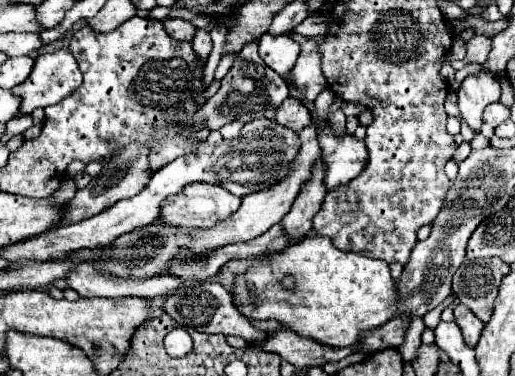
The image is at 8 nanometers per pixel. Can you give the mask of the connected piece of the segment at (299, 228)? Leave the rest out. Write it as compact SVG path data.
M320 158L320 162L316 162L316 170L312 170L312 178L304 182L304 190L300 190L290 212L282 218L282 224L290 238L300 240L312 232L312 218L316 210L320 210L326 192L328 190L324 190L324 158Z

